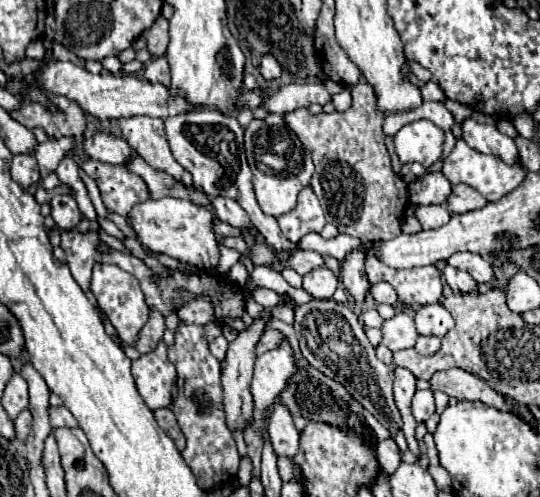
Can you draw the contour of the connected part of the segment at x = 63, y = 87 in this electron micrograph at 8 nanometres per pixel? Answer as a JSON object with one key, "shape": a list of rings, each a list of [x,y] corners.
{"shape":[[[56,61],[44,67],[40,73],[40,79],[44,83],[44,89],[64,95],[72,101],[76,101],[86,113],[98,117],[98,119],[120,119],[120,117],[134,117],[134,115],[148,115],[148,117],[170,117],[170,115],[180,115],[188,111],[202,111],[204,107],[192,107],[188,99],[168,99],[170,87],[164,87],[160,83],[152,85],[148,81],[140,81],[134,75],[112,75],[112,73],[102,73],[102,75],[92,75],[90,71],[76,67],[74,63],[68,61]]]}

